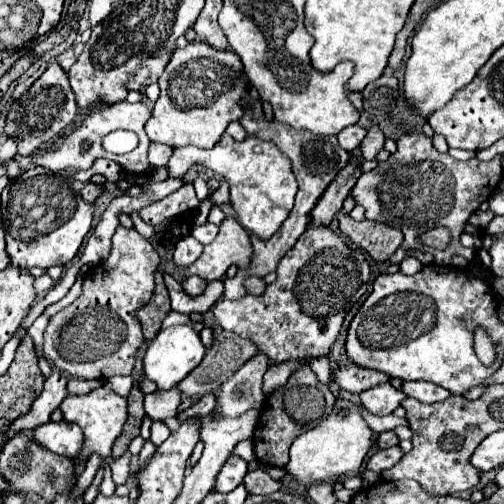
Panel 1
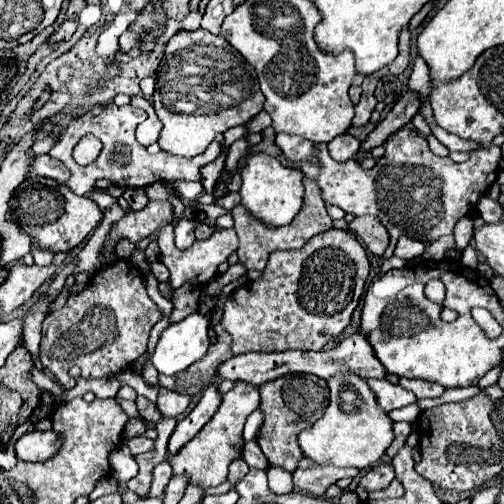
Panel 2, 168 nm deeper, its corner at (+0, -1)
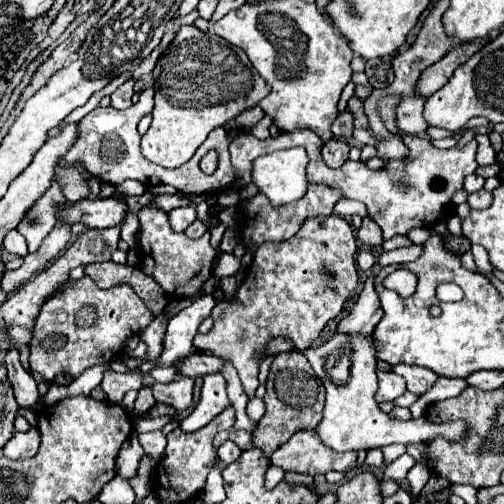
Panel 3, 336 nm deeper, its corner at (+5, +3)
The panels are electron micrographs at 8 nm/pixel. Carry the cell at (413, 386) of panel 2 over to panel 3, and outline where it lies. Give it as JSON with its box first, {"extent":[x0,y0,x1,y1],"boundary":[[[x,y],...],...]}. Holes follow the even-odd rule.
{"extent":[393,364,439,396],"boundary":[[[397,364],[393,366],[393,372],[403,376],[405,382],[407,382],[407,390],[421,396],[425,394],[433,384],[435,380],[439,378],[433,370],[429,368],[423,368],[423,366],[409,366],[409,364]]]}

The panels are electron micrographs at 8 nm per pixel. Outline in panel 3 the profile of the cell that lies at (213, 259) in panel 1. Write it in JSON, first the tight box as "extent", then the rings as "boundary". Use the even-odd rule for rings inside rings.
{"extent":[139,206,217,298],"boundary":[[[143,206],[139,212],[139,270],[149,274],[171,298],[183,298],[199,294],[205,280],[211,276],[213,260],[217,258],[217,252],[209,244],[209,232],[205,232],[199,240],[191,240],[185,234],[173,232],[169,226],[169,216],[165,210]]]}

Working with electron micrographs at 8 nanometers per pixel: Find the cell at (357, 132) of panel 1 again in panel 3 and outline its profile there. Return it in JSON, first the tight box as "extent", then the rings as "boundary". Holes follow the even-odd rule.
{"extent":[321,140,351,168],"boundary":[[[329,140],[329,142],[325,142],[325,146],[323,146],[323,150],[321,150],[321,156],[323,156],[323,160],[325,160],[327,166],[339,168],[339,166],[345,164],[347,154],[349,154],[349,148],[351,148],[351,146],[349,146],[347,142]]]}

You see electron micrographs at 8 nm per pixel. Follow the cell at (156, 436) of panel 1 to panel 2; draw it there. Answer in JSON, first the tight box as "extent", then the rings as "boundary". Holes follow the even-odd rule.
{"extent":[148,462,172,496],"boundary":[[[166,462],[154,466],[154,480],[152,480],[152,488],[150,488],[148,496],[162,496],[164,486],[168,484],[170,478],[172,478],[172,468],[166,466]]]}

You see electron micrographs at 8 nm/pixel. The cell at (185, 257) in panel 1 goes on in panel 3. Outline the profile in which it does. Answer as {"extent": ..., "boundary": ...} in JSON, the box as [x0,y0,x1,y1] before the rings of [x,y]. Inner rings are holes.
{"extent":[169,208,195,232],"boundary":[[[175,208],[169,212],[169,222],[175,232],[183,232],[195,220],[195,208]]]}

